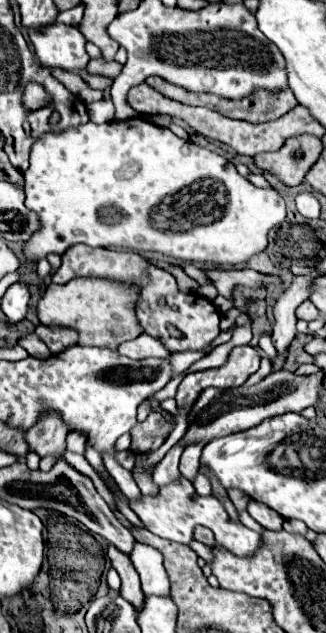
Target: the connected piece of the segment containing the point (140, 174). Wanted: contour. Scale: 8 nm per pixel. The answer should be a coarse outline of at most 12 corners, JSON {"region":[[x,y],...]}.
{"region":[[146,122],[32,146],[28,264],[72,244],[238,266],[284,198]]}

